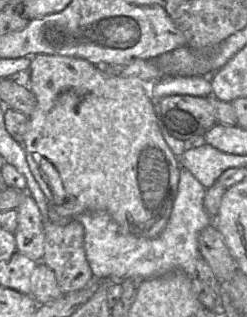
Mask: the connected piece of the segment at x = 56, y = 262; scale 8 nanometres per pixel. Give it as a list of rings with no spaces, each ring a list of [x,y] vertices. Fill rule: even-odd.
[[[45,219],[43,228],[45,240],[41,263],[44,263],[55,273],[57,284],[64,294],[81,290],[94,279],[91,267],[86,259],[83,225],[76,220],[66,225],[58,225],[49,219]]]

